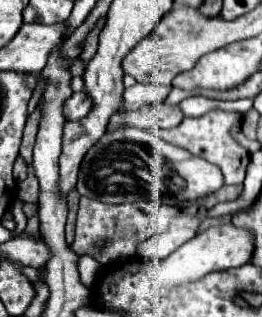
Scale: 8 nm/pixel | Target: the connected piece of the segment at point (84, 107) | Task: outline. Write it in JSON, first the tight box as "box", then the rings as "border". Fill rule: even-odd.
{"box":[64,92,94,120],"border":[[[74,92],[70,100],[66,100],[66,106],[64,106],[64,114],[68,120],[80,120],[84,118],[90,110],[92,110],[94,102],[90,100],[88,94],[84,92]]]}

